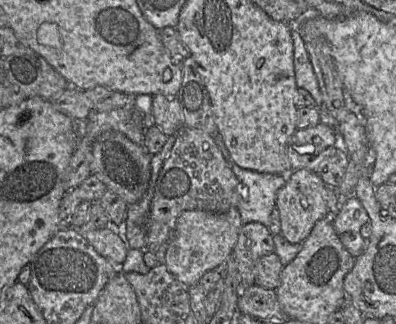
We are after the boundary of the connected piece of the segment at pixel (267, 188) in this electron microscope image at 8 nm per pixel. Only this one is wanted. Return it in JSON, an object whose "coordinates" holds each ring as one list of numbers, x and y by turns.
{"coordinates":[[218,132,213,139,225,161,245,187,243,200,237,207,242,224,259,222,268,228,271,212,276,206,277,192,285,185,287,175,259,173,243,169,233,161]]}

